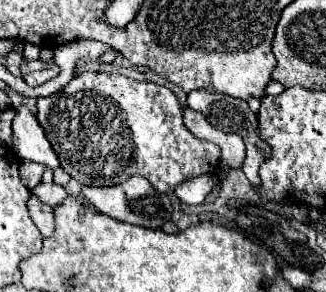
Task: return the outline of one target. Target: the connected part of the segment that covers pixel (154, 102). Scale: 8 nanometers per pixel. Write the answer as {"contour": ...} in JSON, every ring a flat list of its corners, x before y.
{"contour":[[80,73,76,75,64,89,60,89,58,93,50,95,50,97,40,97,38,99,38,113,36,113,36,119,38,123,42,125,44,133,46,133,46,139,50,141,54,153,58,155,60,159,60,167,72,177,76,179,80,185,94,185,94,187,104,187,104,185,118,185,118,183,124,183,126,179,130,179,132,175,140,175,144,179,150,181,150,185,158,191,158,193,168,193,168,191,174,191,176,185,180,185,182,181,190,179,190,177,196,177,196,175,204,175,204,173,212,173,214,169,218,169,220,165,220,147,216,147,214,143,210,141,204,141,204,139,198,139,194,137,186,125,184,125,184,107,180,103,180,99,168,89,168,87,160,87,156,83,140,83,140,81,134,81,130,77,124,77,124,75,118,75,118,73]]}

